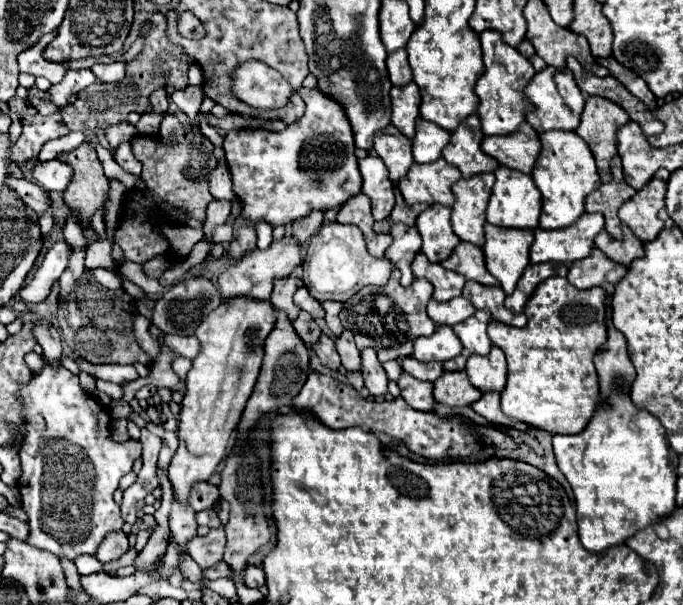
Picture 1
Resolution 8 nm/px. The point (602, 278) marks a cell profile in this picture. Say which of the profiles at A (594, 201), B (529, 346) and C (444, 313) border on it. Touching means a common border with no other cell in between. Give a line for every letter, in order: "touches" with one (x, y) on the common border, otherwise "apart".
A: apart
B: touches (583, 289)
C: apart

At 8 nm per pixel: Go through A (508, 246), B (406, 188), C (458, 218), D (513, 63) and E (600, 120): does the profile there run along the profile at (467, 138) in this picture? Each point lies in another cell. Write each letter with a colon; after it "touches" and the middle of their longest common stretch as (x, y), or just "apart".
A: apart
B: touches (452, 164)
C: touches (477, 174)
D: touches (480, 124)
E: apart

